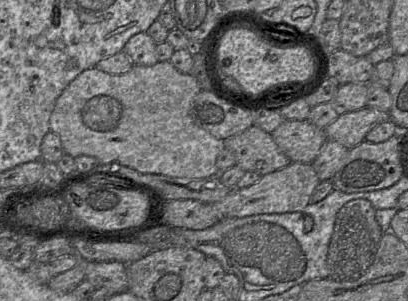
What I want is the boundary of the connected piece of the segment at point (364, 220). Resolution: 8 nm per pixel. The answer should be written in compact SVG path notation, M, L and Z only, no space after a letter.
M356 199L337 212L328 252L327 278L339 282L357 280L372 266L384 234L376 221L376 210L367 199Z

